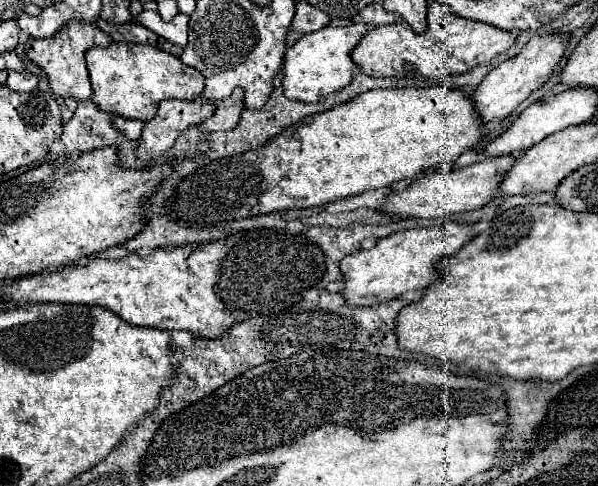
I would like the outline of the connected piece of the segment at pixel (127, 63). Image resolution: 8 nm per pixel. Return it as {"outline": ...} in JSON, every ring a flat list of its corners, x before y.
{"outline":[[111,43,109,47,89,49,85,59,93,85,93,103,105,113,121,115,127,119,149,121,155,115,159,101,195,99,205,85,205,77,197,69,185,65,171,53,149,45]]}

